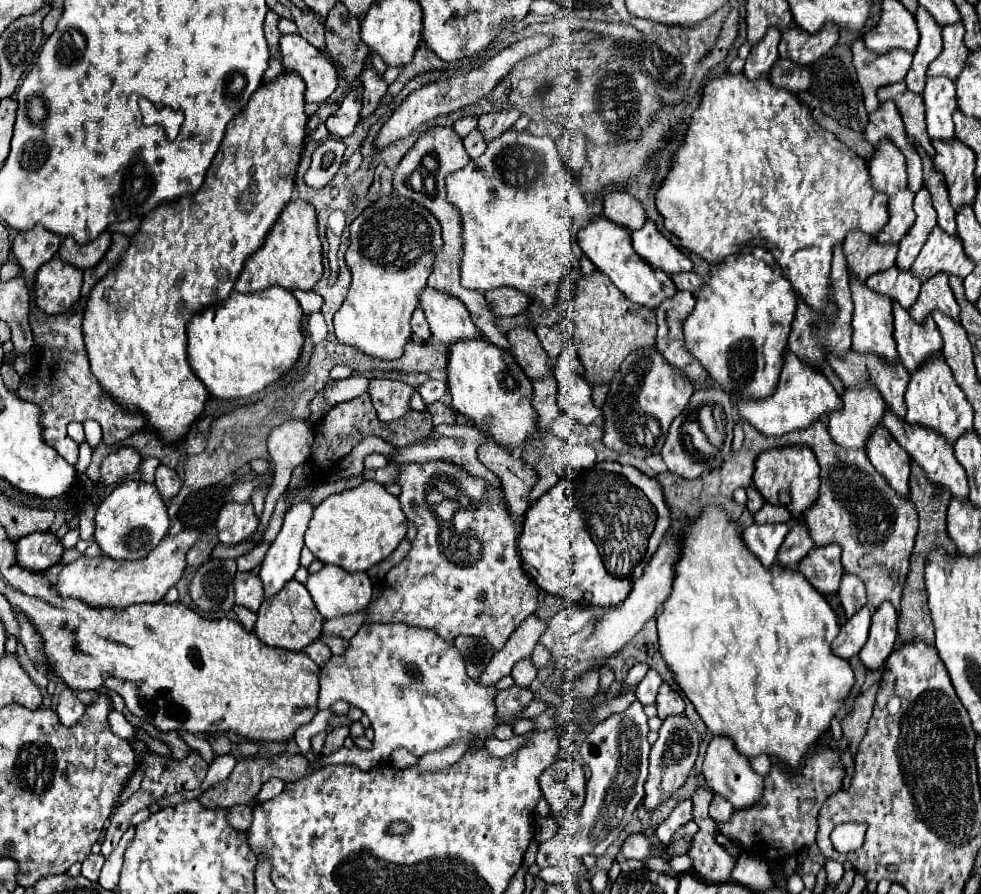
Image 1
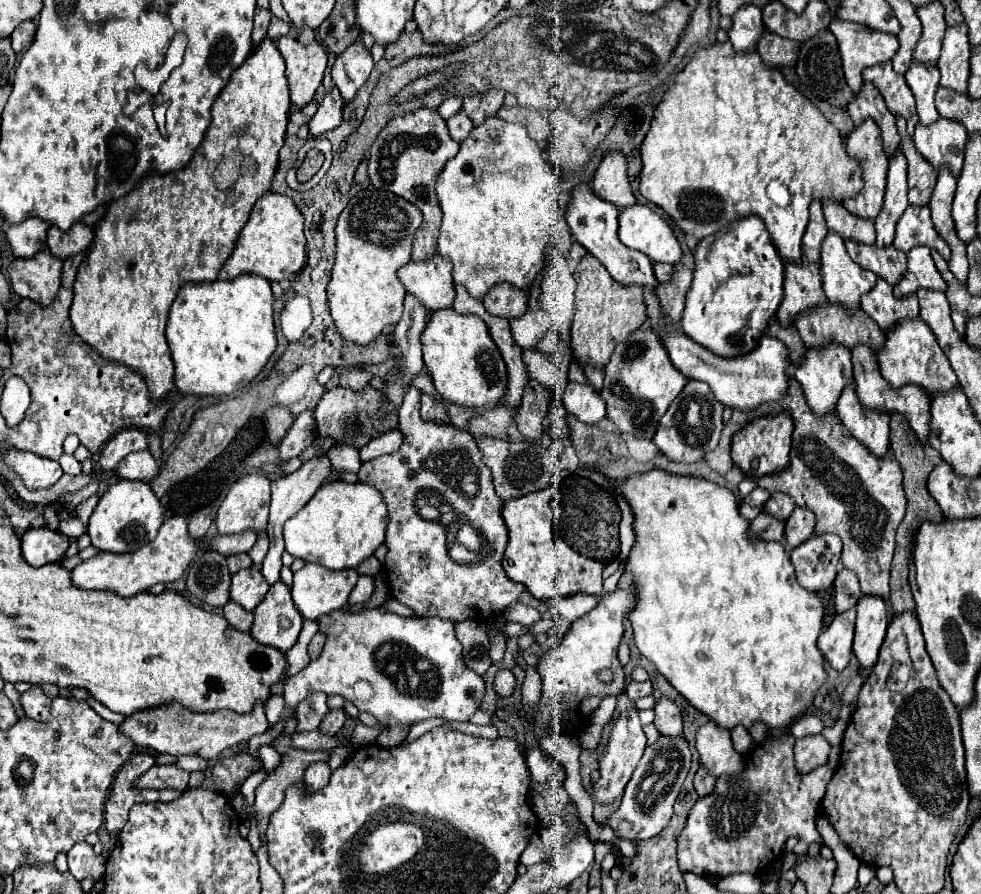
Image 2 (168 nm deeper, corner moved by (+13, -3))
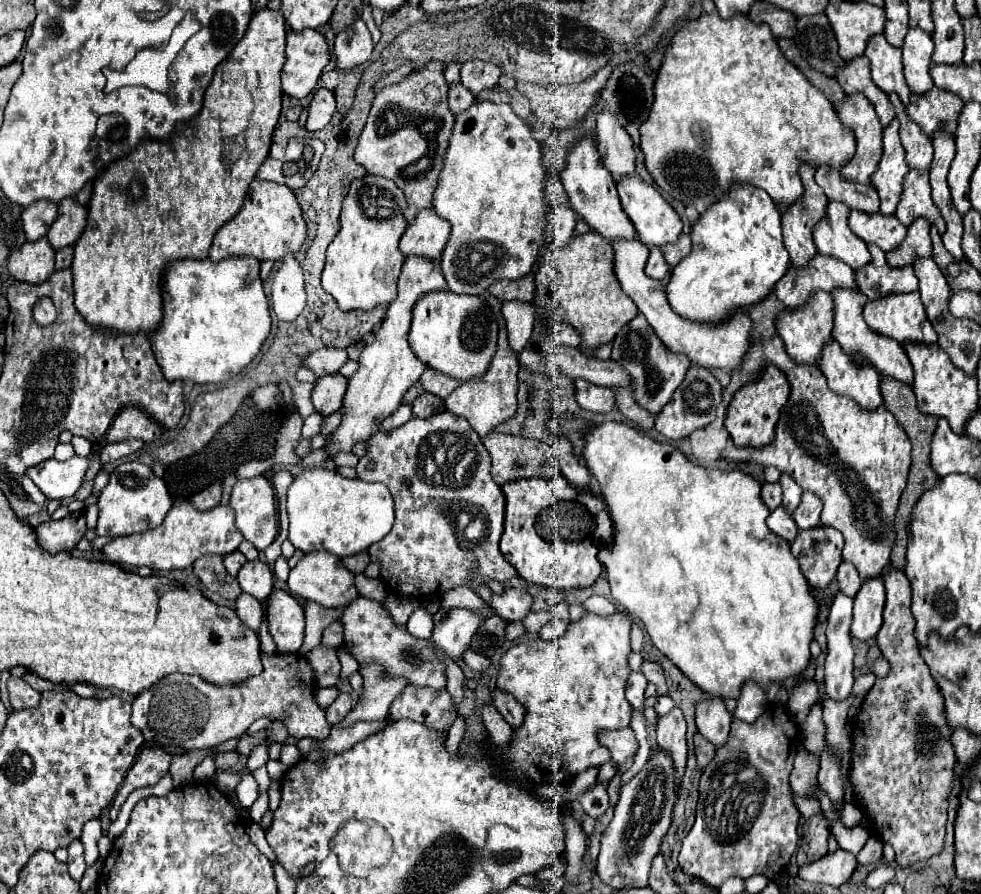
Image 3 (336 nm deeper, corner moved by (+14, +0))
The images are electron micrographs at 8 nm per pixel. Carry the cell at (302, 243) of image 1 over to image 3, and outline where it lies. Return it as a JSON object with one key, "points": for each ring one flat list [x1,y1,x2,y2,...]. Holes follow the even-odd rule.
{"points":[[254,180,248,188,248,194,244,198,242,208,238,210,238,214,234,218,230,218,224,226,218,228,208,258,218,262,222,258,228,256,254,256,260,262,262,260,282,260,284,256,296,252,306,240,306,224,302,218,302,210,300,204,296,202,294,192,284,186,284,184,276,184,276,182,268,182,268,180]]}

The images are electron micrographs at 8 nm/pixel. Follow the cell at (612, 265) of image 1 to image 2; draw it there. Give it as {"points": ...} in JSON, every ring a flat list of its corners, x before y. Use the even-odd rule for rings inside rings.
{"points":[[579,185,573,189,573,199,567,209,567,225,571,229,575,243,583,245,585,251,591,253,617,283,625,287,639,285,639,287,655,289,659,283,653,275,653,263,649,261,649,257,645,257,645,253,637,253,621,245,617,237,617,217,619,217,619,211,613,209,613,205,609,205,607,201,601,201,597,195,593,195,589,185]]}

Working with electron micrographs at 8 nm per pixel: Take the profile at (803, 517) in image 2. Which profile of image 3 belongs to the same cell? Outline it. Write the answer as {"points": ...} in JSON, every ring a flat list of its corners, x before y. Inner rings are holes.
{"points":[[804,492,800,506,794,510,794,520,798,528,814,528,820,524,820,512,822,500,812,492]]}

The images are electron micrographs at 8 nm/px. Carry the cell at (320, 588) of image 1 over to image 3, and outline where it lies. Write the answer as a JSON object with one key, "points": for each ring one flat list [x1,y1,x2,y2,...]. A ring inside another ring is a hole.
{"points":[[316,550,304,554,300,562,290,570,288,588,294,596,312,600,324,608,340,608,358,596,354,586,354,574,346,566,342,566,342,560,338,556,330,554,328,550]]}

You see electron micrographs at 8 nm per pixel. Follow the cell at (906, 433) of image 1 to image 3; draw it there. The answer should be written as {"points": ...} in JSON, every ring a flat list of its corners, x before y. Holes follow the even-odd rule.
{"points":[[834,288,832,290,832,300,834,300,834,328,832,328,832,338,840,342,840,346,844,348,846,354,854,354,860,352,864,358,868,358,868,362,872,362,872,366,876,366,876,370,880,374,888,374,900,382,910,382,912,384,912,364,908,362,904,348,894,340,888,338,884,334,876,334,874,330,870,330,870,326,864,322,862,318,862,308,864,302,868,300,860,290,850,290,850,288]]}

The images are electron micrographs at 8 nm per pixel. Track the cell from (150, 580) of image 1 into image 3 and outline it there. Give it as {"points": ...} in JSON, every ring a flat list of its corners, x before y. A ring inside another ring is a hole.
{"points":[[178,502,168,510,164,522,156,530,146,530,142,534,114,538,110,544,104,546,102,556,108,562,148,566,152,570,182,570,182,568,192,566,198,558,206,554,226,556,234,552,240,542,242,542,242,534,238,530,238,540,236,540,234,514,228,506,218,504,202,512,202,510,196,510,190,502]]}

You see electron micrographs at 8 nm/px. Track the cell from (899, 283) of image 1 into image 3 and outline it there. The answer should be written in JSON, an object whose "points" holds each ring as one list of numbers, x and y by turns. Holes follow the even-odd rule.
{"points":[[850,210,848,224,852,232,856,232,866,244,874,242,878,244,884,252,894,250,900,246,906,234,906,226,896,218,896,214,882,214,882,212,860,212,860,210]]}

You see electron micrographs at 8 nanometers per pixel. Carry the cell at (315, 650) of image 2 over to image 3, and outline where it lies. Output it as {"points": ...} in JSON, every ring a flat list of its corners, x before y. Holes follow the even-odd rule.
{"points":[[332,622,322,636,322,644,328,648,338,648,344,642,344,626,342,622]]}

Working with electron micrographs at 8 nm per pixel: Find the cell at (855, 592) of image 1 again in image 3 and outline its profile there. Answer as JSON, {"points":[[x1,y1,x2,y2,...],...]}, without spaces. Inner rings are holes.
{"points":[[842,562,840,568,838,568,838,584,840,584,840,590,844,590,844,594,848,596,856,596,856,592,860,590,862,586,862,578,856,570,856,566,852,562]]}

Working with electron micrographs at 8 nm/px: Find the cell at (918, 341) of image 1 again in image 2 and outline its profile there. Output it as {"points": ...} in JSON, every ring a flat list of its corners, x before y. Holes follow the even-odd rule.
{"points":[[877,281,877,289,873,289,865,301,861,301,861,309,879,325,883,333,891,331,905,319,919,317,917,297,913,295,905,297,905,301,897,301,891,285,885,285,885,281]]}

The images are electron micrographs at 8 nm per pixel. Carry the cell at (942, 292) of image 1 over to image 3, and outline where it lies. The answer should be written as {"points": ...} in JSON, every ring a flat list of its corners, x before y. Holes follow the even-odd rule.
{"points":[[916,218,908,226,908,234,904,242,886,254,890,266,906,266,916,258,932,256,932,240,930,240,930,222,926,218]]}

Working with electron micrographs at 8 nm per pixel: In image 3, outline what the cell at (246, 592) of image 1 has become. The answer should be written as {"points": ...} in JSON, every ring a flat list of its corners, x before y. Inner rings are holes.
{"points":[[262,560,246,562,238,572,238,582,246,594,254,596,260,602,266,600,274,590,272,570,270,570,268,562,262,562]]}

